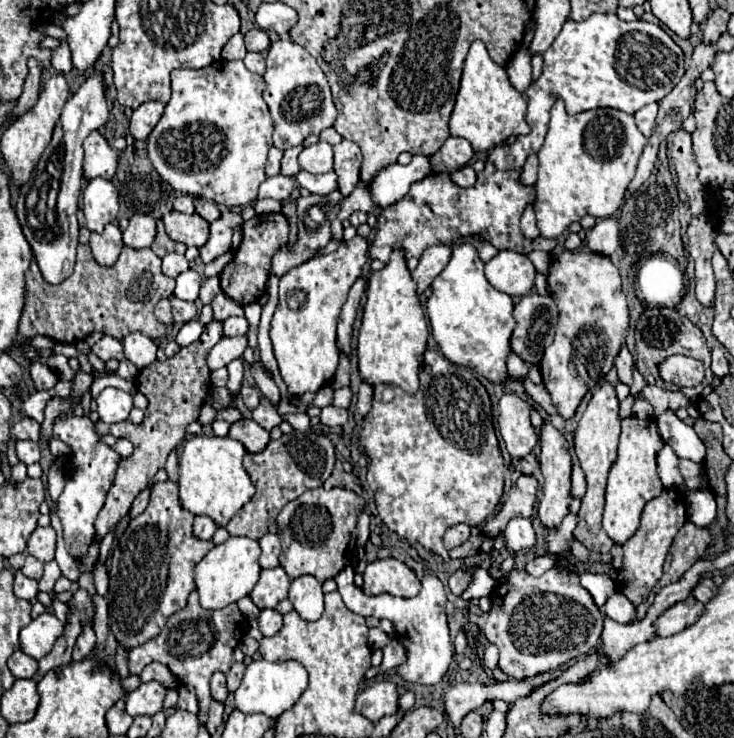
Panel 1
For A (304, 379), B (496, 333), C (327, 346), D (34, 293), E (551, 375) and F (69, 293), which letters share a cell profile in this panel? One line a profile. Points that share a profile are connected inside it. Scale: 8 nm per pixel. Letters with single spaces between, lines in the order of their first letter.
A C
B
D F
E

